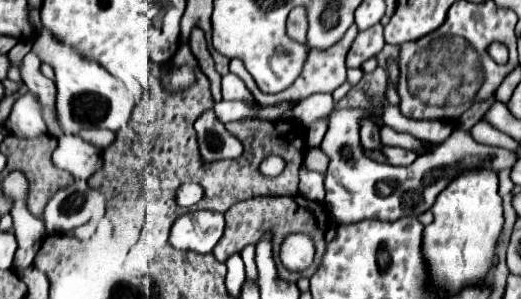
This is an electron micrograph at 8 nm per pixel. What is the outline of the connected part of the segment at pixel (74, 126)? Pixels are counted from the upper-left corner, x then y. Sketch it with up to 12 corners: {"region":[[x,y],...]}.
{"region":[[41,29],[33,51],[55,67],[65,133],[117,131],[133,107],[125,87]]}

